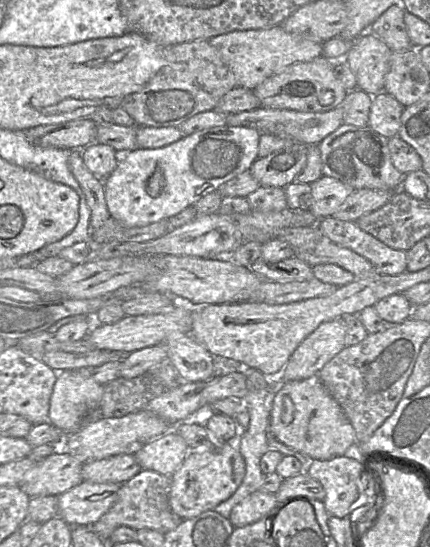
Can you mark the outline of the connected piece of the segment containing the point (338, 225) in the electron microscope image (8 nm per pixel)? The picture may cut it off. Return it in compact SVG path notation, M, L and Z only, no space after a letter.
M330 216L319 219L316 225L333 243L367 259L377 274L397 275L407 270L406 251L390 248L353 221Z

